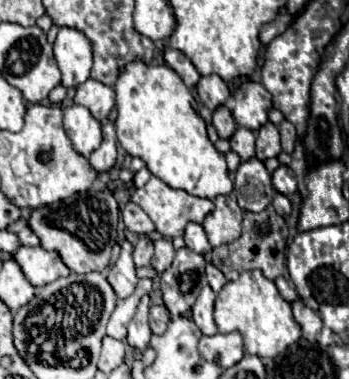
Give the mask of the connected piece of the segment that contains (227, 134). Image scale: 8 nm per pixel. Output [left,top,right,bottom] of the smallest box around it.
[213,106,237,140]

